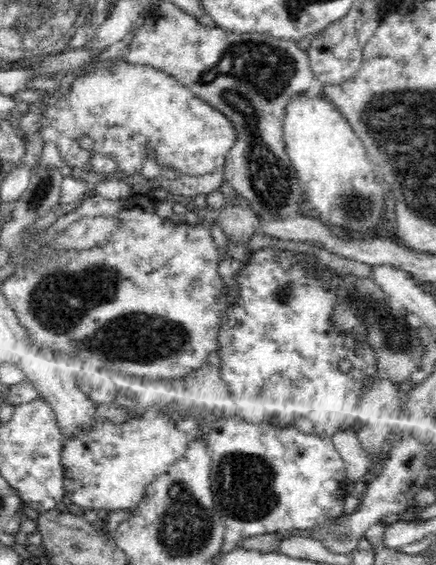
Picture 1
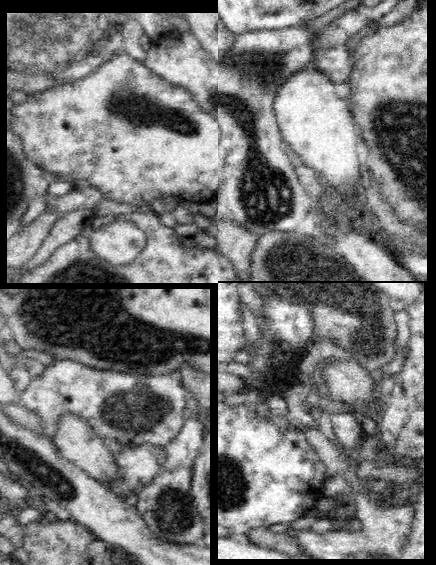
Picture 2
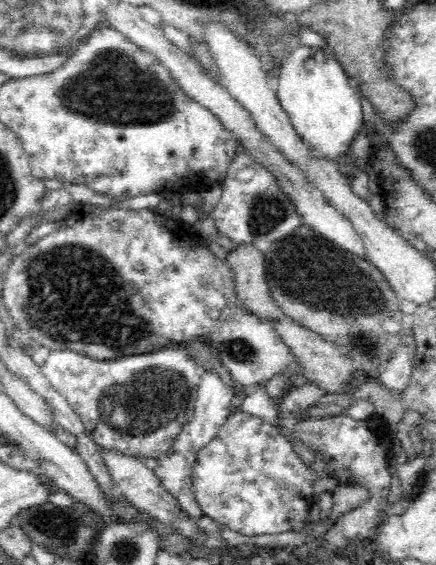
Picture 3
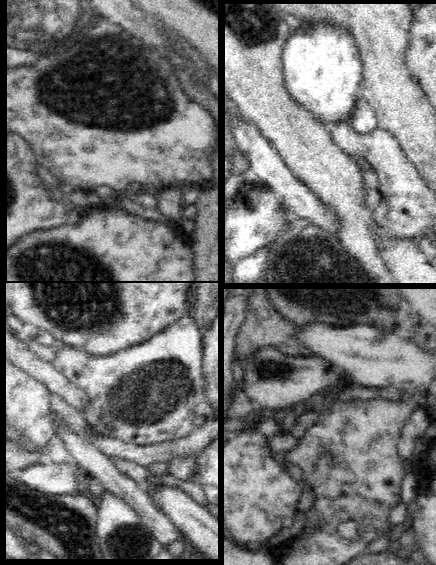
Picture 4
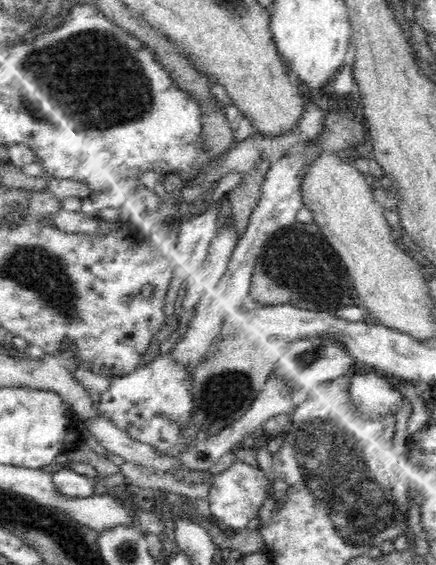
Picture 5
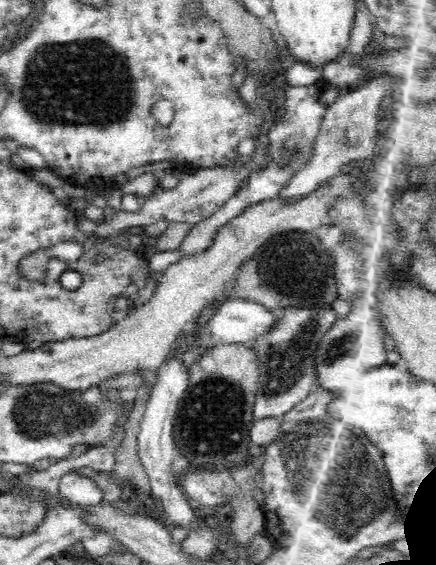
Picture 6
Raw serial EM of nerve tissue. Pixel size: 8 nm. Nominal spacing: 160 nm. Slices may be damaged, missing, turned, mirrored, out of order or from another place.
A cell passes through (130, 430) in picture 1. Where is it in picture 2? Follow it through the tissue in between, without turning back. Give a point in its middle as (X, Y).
(139, 465)

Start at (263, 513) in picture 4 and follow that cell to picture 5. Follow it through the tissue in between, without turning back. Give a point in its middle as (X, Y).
(235, 497)

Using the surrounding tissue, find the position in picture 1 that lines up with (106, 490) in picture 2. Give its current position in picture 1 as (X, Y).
(119, 485)

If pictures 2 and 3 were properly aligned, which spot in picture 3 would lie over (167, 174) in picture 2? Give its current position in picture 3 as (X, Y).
(161, 162)

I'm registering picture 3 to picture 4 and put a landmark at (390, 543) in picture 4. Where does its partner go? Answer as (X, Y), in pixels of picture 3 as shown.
(384, 537)

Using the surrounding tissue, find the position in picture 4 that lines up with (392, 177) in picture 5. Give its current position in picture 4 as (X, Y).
(403, 184)

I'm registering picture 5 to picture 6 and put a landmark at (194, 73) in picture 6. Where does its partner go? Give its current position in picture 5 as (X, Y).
(191, 65)

